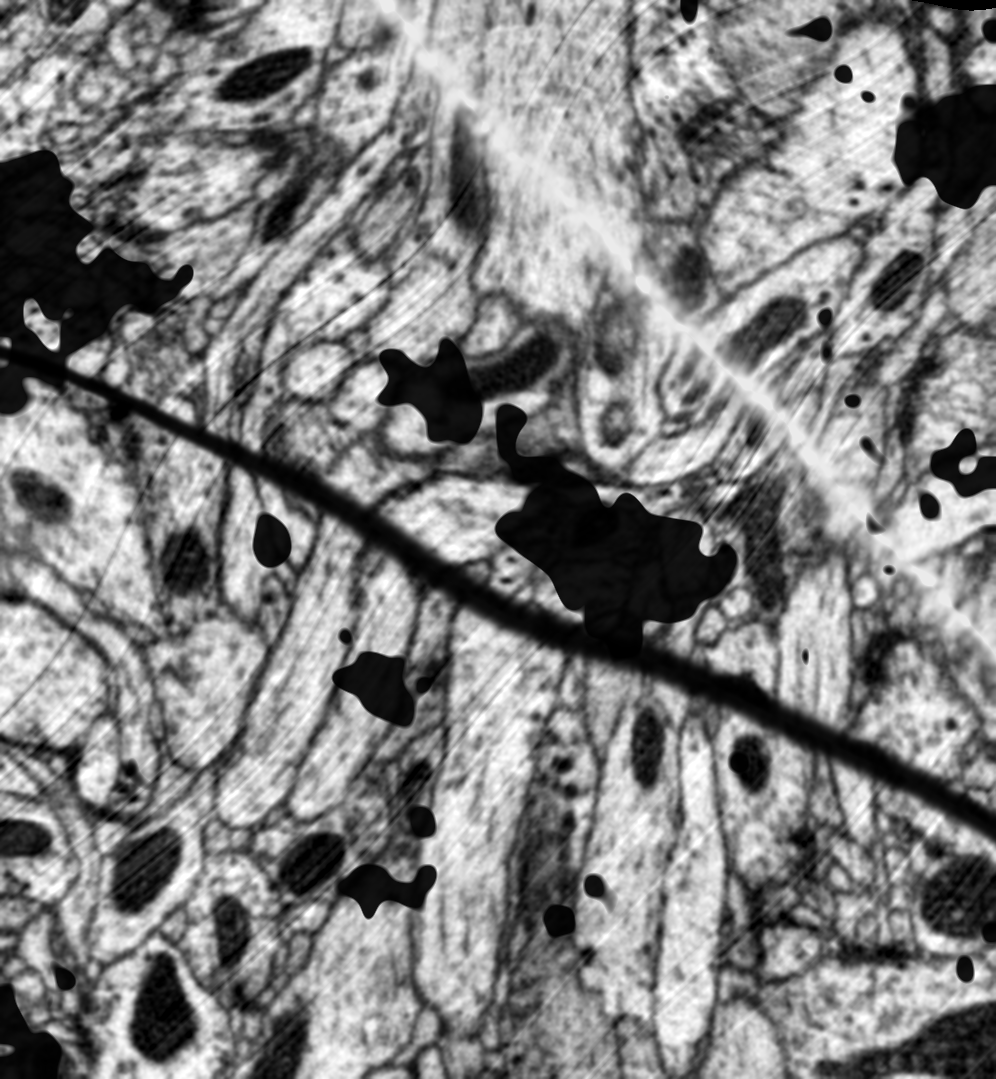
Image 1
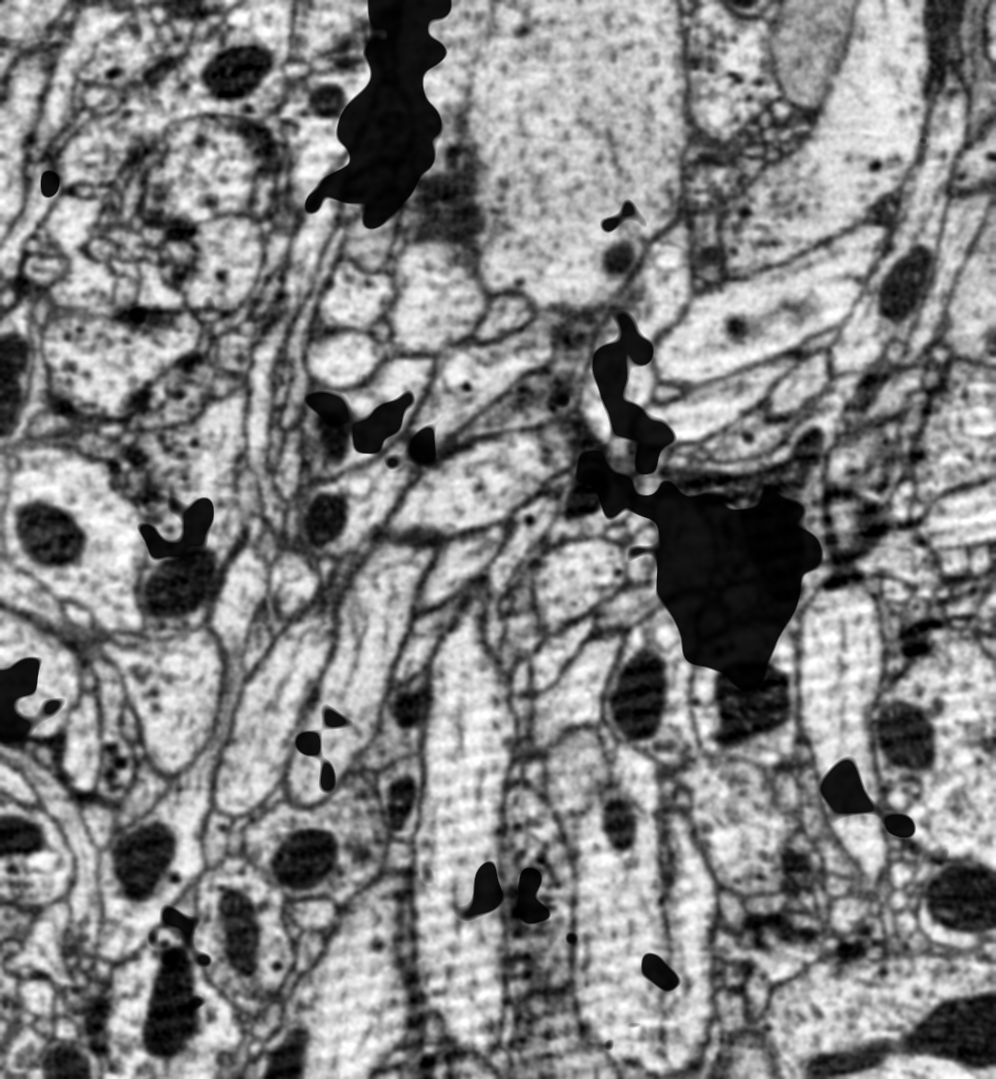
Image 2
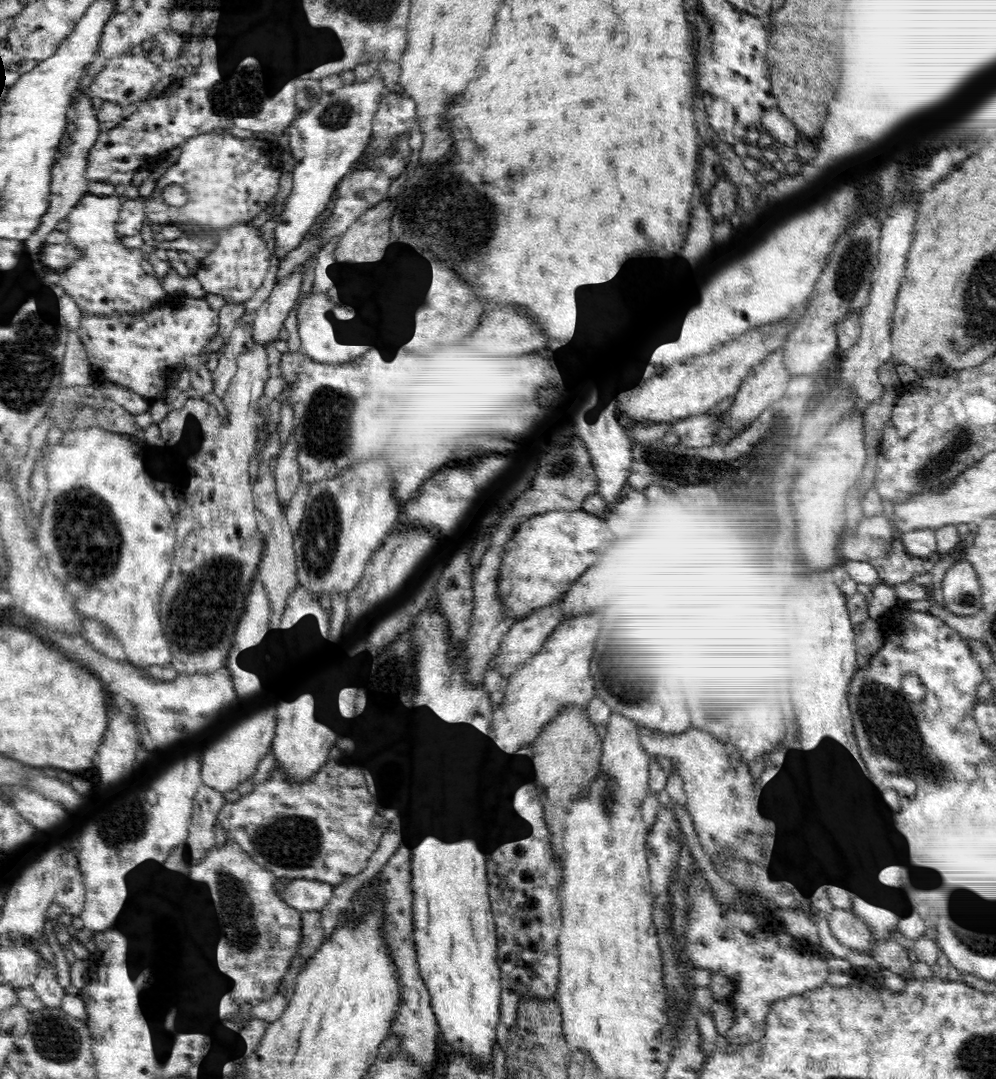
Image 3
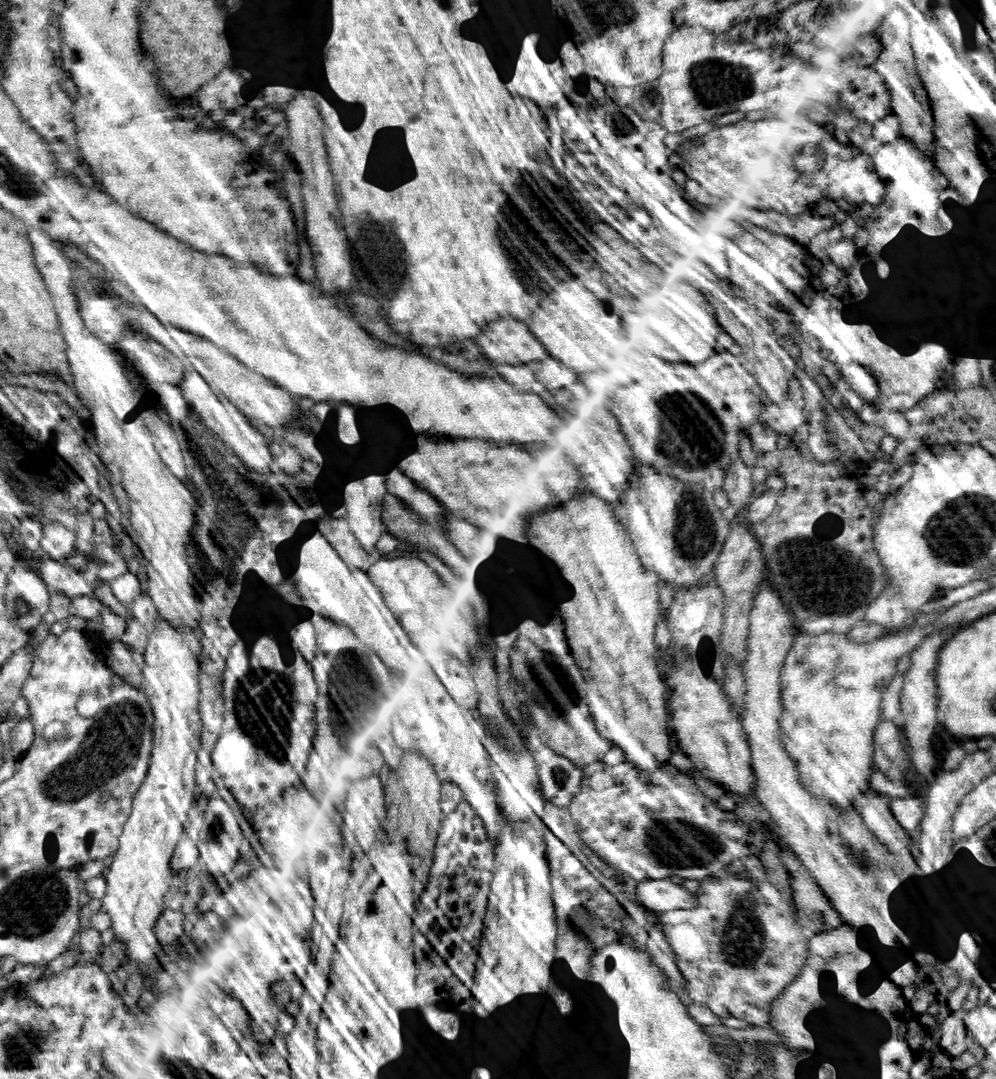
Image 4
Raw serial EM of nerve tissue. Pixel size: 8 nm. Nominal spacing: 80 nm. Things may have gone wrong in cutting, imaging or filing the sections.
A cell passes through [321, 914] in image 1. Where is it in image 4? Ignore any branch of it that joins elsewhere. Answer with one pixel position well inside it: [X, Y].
[662, 895]

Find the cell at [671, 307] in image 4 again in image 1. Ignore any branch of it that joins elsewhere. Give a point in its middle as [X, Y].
[317, 373]

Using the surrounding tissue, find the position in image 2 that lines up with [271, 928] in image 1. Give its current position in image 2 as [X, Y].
[279, 919]

